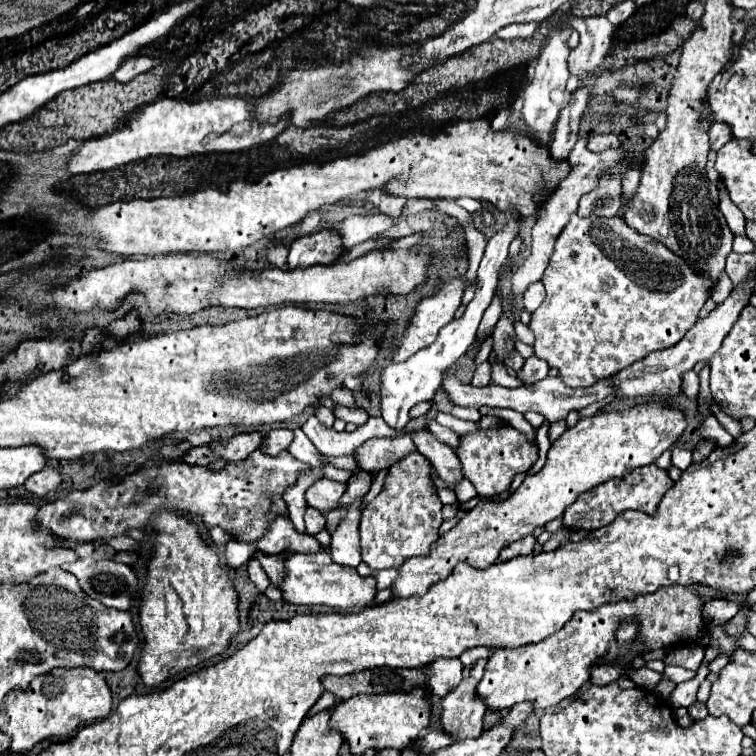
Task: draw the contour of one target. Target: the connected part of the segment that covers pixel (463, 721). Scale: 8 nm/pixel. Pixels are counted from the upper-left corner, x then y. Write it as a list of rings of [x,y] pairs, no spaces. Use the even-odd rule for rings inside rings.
[[[486,658],[464,668],[464,680],[442,698],[442,726],[446,732],[456,734],[458,740],[476,738],[482,732],[482,716],[486,706],[476,694],[476,686],[484,676]]]

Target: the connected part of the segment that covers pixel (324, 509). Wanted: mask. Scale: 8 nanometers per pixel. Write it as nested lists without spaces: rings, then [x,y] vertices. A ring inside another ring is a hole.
[[[320,478],[306,490],[306,502],[308,506],[320,510],[322,514],[328,514],[332,508],[338,506],[338,500],[344,494],[344,490],[346,490],[346,484]]]

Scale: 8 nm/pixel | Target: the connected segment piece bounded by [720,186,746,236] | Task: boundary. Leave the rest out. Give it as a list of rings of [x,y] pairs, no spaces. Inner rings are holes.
[[[724,186],[720,188],[720,210],[722,210],[722,214],[724,214],[724,218],[726,218],[728,226],[730,226],[730,230],[732,230],[734,234],[744,236],[744,234],[746,234],[746,218],[744,218],[744,214],[740,212],[740,208],[736,208],[734,202],[728,198]]]

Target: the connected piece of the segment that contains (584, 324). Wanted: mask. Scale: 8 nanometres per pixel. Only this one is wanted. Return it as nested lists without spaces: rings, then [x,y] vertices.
[[[576,214],[556,240],[542,284],[546,286],[546,298],[532,314],[530,322],[536,336],[534,352],[538,358],[546,360],[550,368],[556,368],[570,388],[584,388],[594,380],[610,378],[650,352],[678,344],[694,326],[698,312],[706,302],[706,290],[712,286],[704,274],[696,274],[656,238],[632,230],[618,216],[578,218]]]

